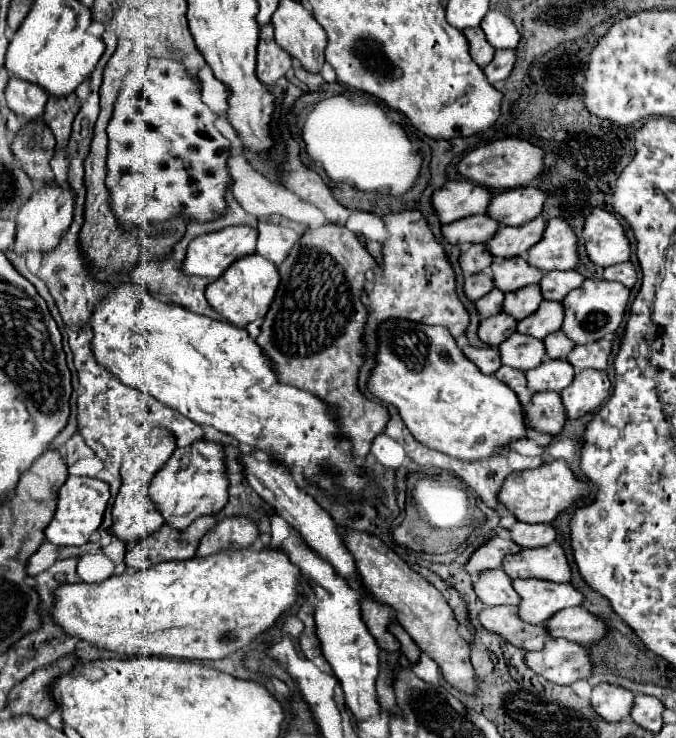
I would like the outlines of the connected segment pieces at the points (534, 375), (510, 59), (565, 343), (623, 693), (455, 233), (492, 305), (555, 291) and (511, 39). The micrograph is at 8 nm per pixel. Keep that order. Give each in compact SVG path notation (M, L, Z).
M547 360L539 364L539 368L525 372L525 376L531 392L543 392L543 390L561 392L573 382L575 368L567 360Z
M497 50L493 62L491 62L483 72L485 72L487 80L489 80L491 84L495 84L495 82L499 82L499 80L505 80L505 78L511 74L515 62L517 62L515 50Z
M563 330L547 336L543 342L545 342L545 350L547 350L547 356L549 356L549 358L567 358L567 354L569 354L569 352L573 350L573 346L575 346L575 342L573 342L571 338L567 338L567 336L563 334Z
M597 684L591 694L593 710L607 722L621 722L631 716L635 696L633 692L615 684Z
M475 214L443 226L443 236L451 244L477 244L491 240L499 230L499 222L489 214Z
M493 288L483 298L479 298L475 304L477 304L481 318L489 318L493 314L499 314L503 310L503 300L505 300L505 294L499 288Z
M569 270L569 272L547 272L539 286L543 292L545 300L563 300L571 290L575 290L577 286L581 286L585 282L585 276L577 270Z
M489 12L483 18L481 28L483 28L487 40L491 42L491 46L495 46L495 48L517 48L517 44L521 40L521 34L519 34L515 22L501 12Z

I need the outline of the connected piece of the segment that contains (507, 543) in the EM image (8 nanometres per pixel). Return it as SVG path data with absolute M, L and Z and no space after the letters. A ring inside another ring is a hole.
M493 536L487 544L483 544L477 552L473 552L471 560L467 562L467 572L475 578L477 574L485 570L495 570L501 568L503 558L509 554L517 554L521 550L519 544L515 544L509 536Z

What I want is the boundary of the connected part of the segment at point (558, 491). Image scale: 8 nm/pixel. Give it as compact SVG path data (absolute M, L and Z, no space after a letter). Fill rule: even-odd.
M553 460L535 470L523 470L519 474L509 474L507 482L503 482L499 502L505 504L507 510L515 514L517 520L531 522L531 524L537 524L537 522L551 524L569 506L585 500L587 494L589 494L587 484L583 484L563 460Z

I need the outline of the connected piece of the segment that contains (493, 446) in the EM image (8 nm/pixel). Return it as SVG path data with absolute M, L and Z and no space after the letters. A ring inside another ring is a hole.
M387 322L379 330L377 366L373 368L369 390L383 402L393 404L415 440L457 460L485 460L499 454L515 440L527 438L531 428L517 394L495 376L485 376L471 360L465 358L455 338L443 326L423 326L417 322Z

